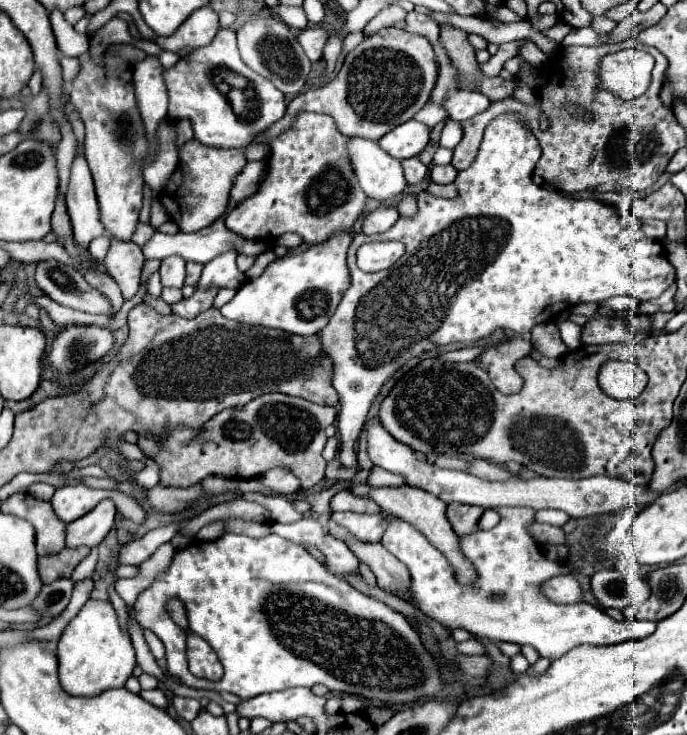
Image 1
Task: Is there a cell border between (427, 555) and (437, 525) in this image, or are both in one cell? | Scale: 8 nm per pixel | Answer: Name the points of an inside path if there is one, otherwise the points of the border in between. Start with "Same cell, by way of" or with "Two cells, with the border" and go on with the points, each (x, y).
Two cells, with the border (389, 516), (405, 520), (405, 522), (420, 530), (421, 534), (447, 558), (452, 569), (455, 571), (456, 581), (463, 586), (473, 585)

